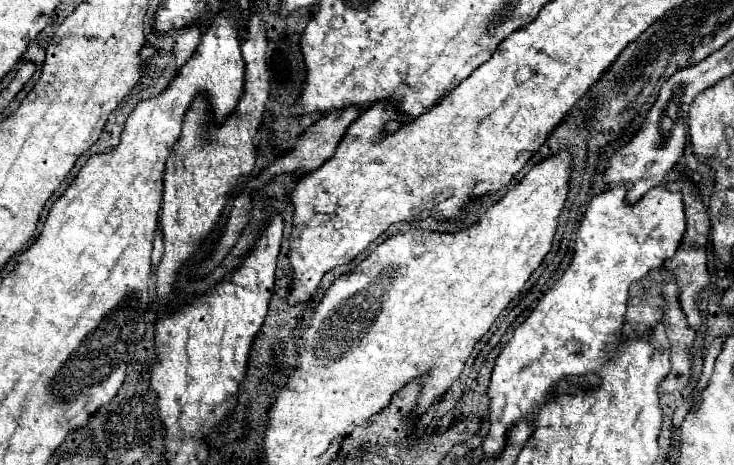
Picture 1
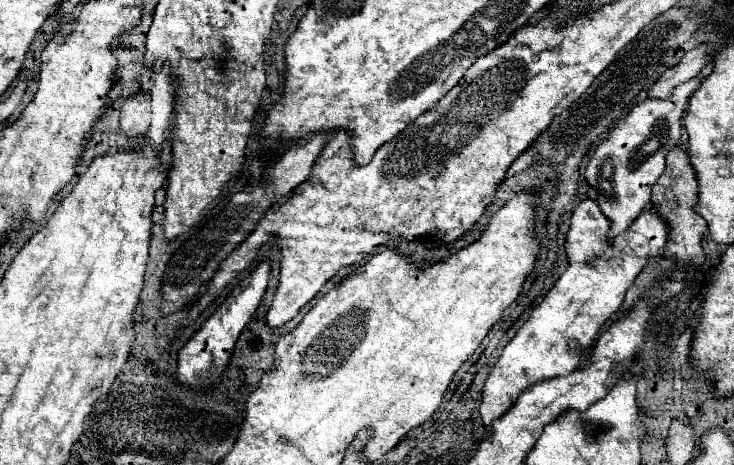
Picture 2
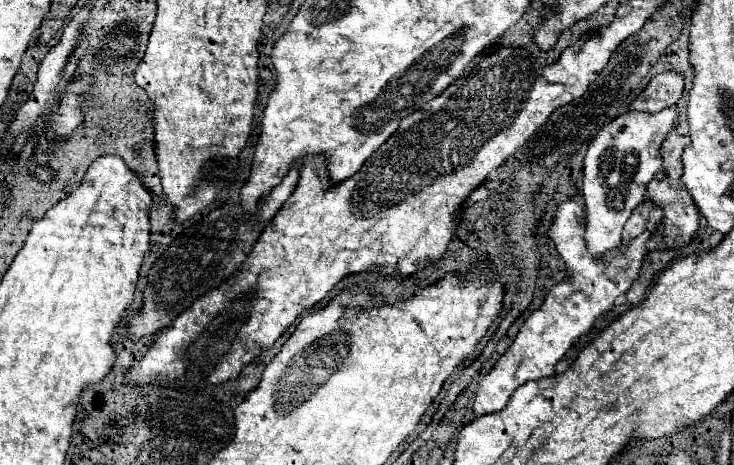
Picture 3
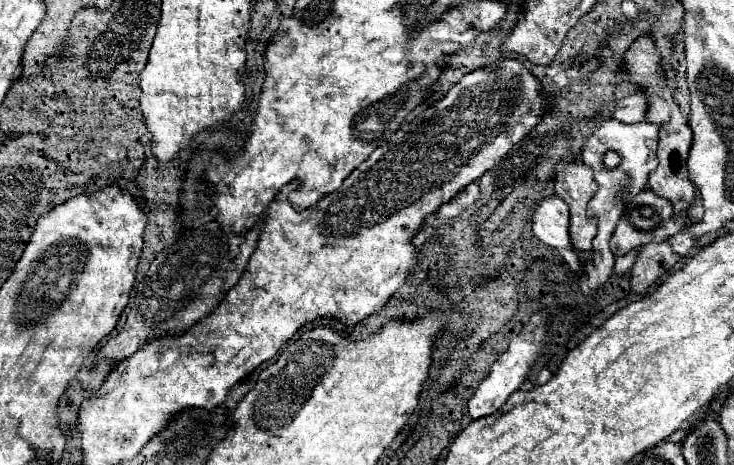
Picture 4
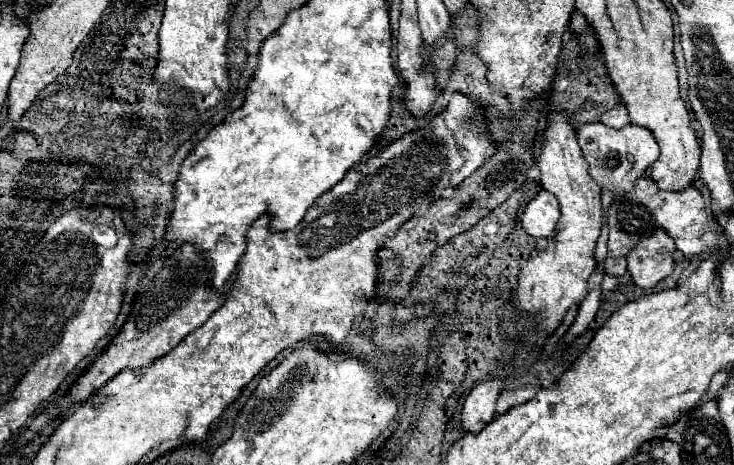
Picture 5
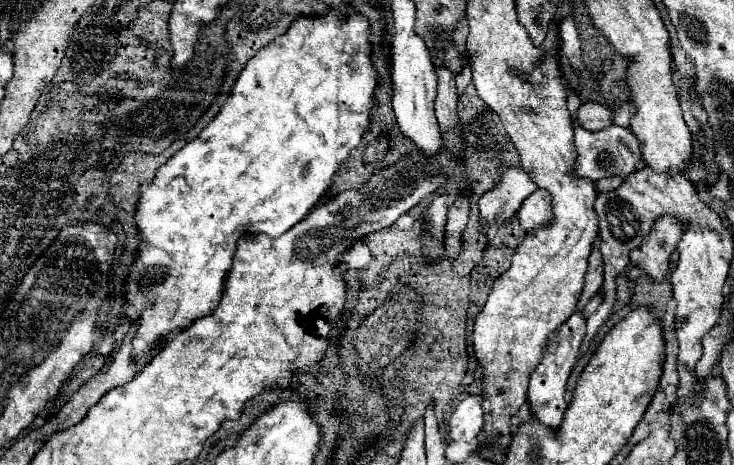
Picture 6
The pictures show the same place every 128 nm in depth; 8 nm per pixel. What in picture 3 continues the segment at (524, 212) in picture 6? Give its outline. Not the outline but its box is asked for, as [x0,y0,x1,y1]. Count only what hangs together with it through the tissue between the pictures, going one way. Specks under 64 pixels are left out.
[474,200,652,414]

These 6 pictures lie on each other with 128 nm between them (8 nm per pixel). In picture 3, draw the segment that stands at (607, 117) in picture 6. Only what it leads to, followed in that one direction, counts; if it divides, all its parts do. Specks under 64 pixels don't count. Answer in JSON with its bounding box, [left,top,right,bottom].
[630,70,684,112]

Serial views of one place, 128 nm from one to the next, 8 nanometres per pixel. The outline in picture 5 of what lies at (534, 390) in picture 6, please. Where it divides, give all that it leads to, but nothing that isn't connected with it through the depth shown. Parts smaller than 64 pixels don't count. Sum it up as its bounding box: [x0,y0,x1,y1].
[566,262,604,342]

